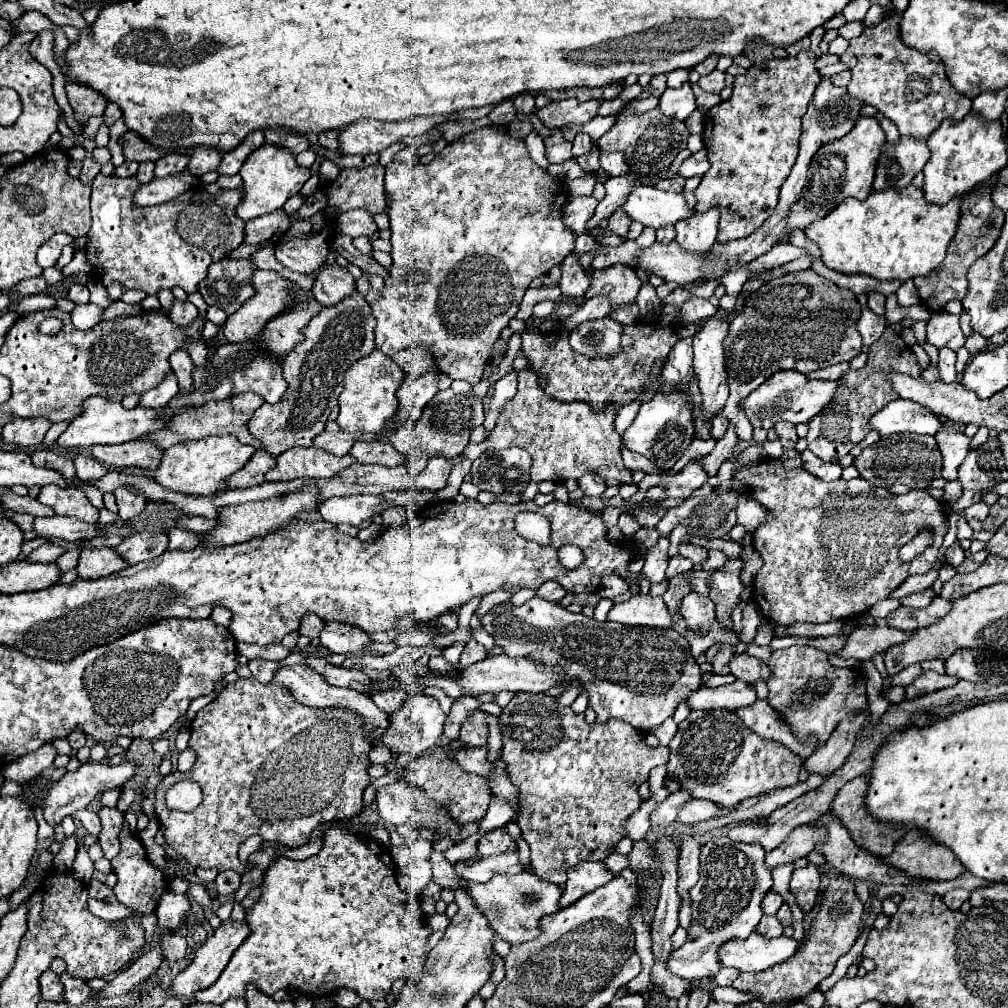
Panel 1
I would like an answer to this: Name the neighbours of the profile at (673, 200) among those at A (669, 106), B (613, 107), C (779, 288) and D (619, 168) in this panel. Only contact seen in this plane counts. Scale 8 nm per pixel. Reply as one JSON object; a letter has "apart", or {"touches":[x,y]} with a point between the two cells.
{"A":"apart","B":"apart","C":"apart","D":"apart"}

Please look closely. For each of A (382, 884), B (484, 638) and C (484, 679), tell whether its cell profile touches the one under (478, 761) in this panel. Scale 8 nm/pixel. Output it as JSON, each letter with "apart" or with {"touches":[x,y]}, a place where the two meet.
{"A":"apart","B":"apart","C":"apart"}

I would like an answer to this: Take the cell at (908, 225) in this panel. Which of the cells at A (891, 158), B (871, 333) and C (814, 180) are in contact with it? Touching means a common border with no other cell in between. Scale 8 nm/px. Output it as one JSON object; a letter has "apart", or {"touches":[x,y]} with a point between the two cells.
{"A":{"touches":[892,187]},"B":"apart","C":{"touches":[839,204]}}

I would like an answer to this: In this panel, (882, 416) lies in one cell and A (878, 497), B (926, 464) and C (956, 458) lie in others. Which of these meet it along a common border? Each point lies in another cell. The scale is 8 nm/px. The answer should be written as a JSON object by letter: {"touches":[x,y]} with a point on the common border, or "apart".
{"A":"apart","B":{"touches":[910,432]},"C":{"touches":[939,428]}}

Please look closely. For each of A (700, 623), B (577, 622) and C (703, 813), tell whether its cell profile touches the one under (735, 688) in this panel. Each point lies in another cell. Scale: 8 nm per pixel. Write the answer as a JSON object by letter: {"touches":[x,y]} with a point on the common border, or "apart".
{"A":"apart","B":{"touches":[692,691]},"C":"apart"}

